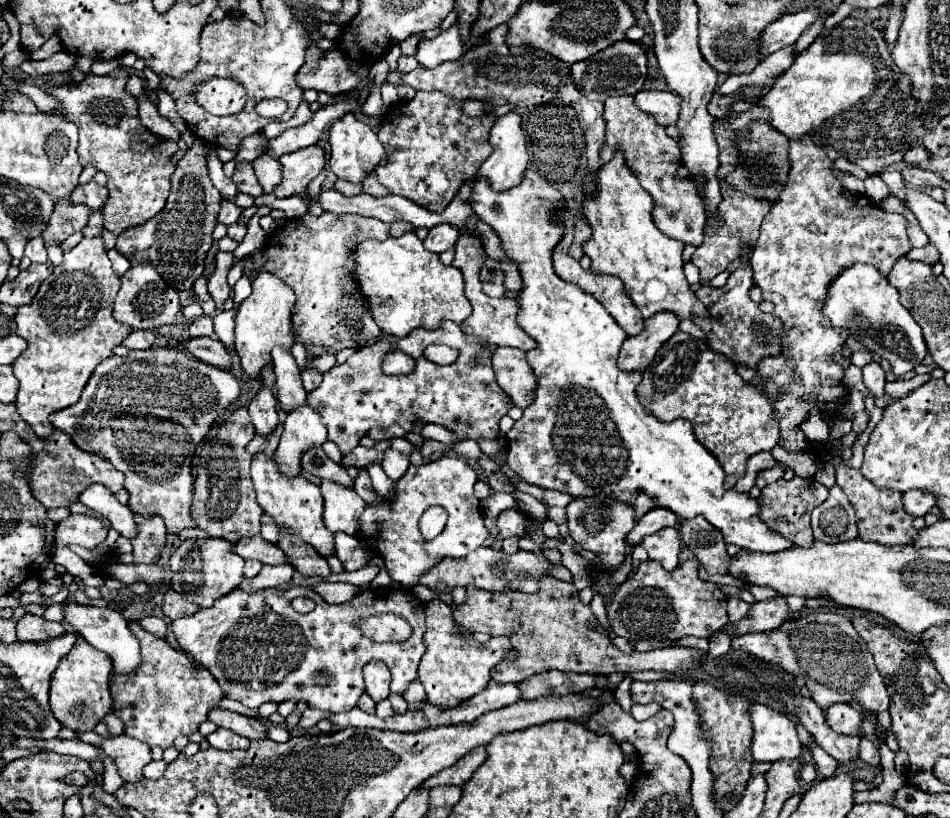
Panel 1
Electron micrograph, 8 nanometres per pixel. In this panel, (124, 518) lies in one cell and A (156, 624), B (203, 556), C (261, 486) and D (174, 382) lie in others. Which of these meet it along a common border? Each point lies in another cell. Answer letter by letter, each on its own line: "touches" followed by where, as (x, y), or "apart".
A: apart
B: apart
C: apart
D: touches (130, 509)

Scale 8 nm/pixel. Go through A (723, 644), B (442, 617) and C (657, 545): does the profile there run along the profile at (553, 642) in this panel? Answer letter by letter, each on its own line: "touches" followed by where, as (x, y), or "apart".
A: touches (708, 658)
B: touches (508, 638)
C: apart

